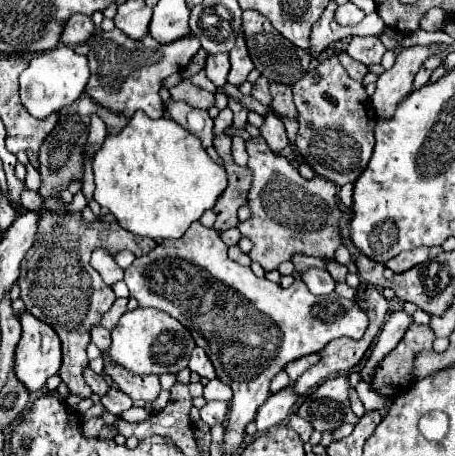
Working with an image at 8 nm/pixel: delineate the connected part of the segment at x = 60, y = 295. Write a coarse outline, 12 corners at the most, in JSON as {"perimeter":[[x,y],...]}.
{"perimeter":[[40,207],[20,265],[20,299],[62,341],[60,377],[84,381],[92,325],[116,295],[90,265],[96,247],[154,239],[80,211]]}

